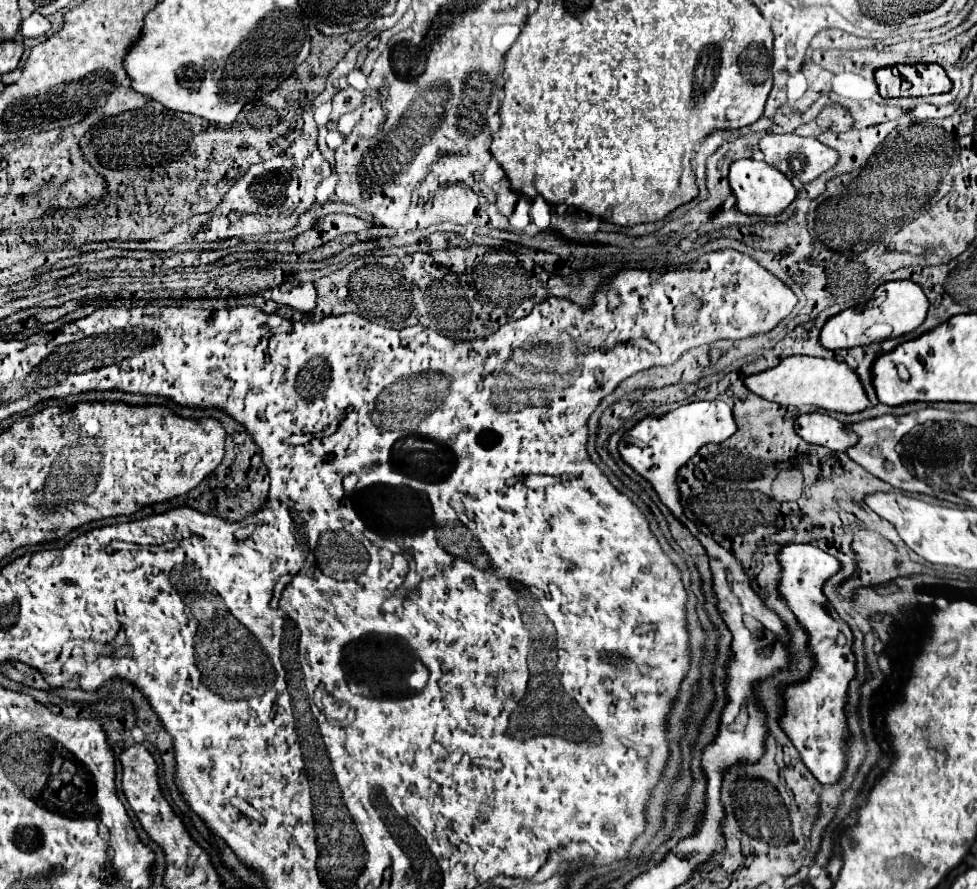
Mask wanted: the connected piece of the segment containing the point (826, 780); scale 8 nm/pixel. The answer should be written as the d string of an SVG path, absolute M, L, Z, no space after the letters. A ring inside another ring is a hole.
M786 545L780 549L782 581L780 597L790 605L798 621L806 627L810 635L810 649L816 657L816 667L808 681L786 687L786 713L782 715L782 729L792 739L802 755L802 761L812 771L812 775L822 785L834 785L842 781L848 763L848 685L856 677L856 657L854 657L854 637L846 621L832 617L828 609L828 597L824 595L824 583L836 575L842 567L840 559L822 551L818 545Z

